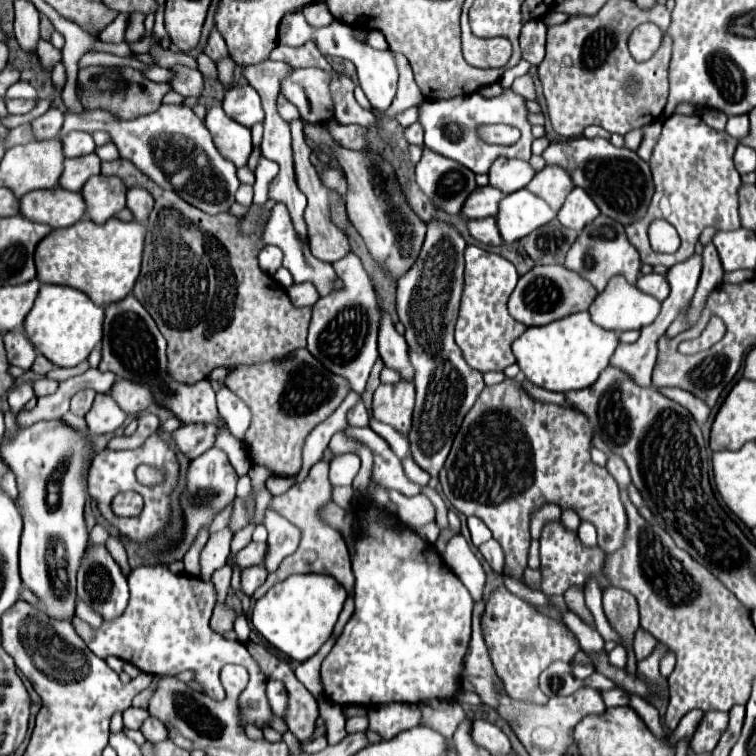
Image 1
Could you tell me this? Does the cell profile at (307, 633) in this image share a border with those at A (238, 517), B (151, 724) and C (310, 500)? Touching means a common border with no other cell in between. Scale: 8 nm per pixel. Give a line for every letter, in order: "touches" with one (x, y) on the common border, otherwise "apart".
A: apart
B: apart
C: touches (303, 573)

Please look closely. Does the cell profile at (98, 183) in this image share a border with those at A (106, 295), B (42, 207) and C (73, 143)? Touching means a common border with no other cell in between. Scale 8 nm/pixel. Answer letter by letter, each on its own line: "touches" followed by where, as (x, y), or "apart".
A: touches (99, 223)
B: touches (84, 203)
C: apart

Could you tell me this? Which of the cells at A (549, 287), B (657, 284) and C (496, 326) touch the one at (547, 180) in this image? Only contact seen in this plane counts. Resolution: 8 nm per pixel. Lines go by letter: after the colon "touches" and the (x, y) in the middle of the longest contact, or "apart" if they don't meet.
A: apart
B: apart
C: apart

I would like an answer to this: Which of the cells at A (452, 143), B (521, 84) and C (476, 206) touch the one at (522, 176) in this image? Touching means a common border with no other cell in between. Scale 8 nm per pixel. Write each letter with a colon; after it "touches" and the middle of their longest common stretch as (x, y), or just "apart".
A: touches (508, 158)
B: apart
C: touches (496, 188)

